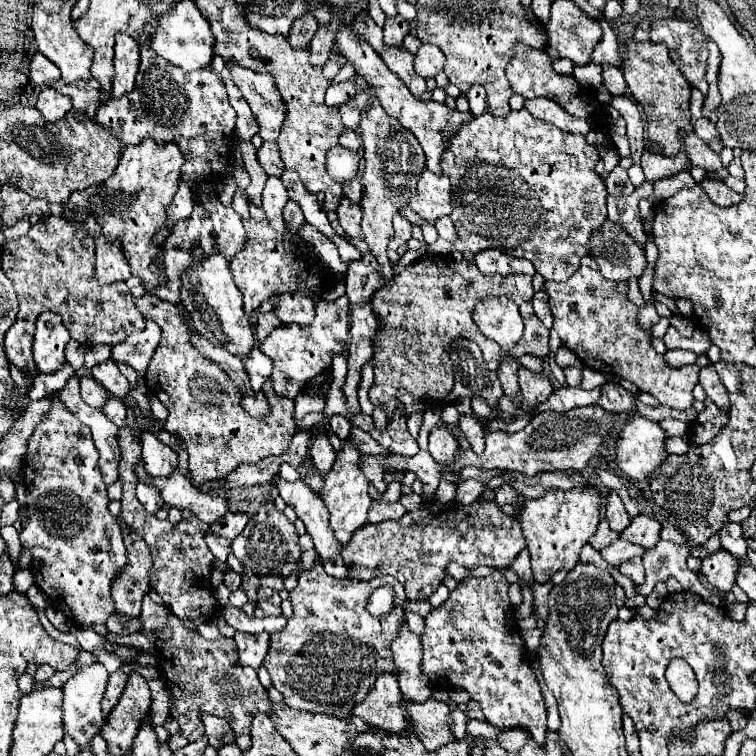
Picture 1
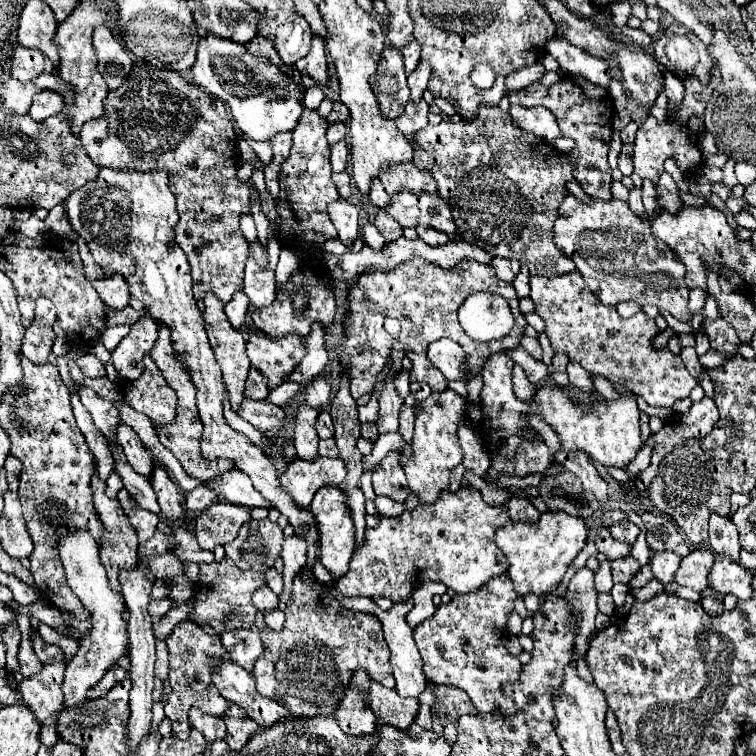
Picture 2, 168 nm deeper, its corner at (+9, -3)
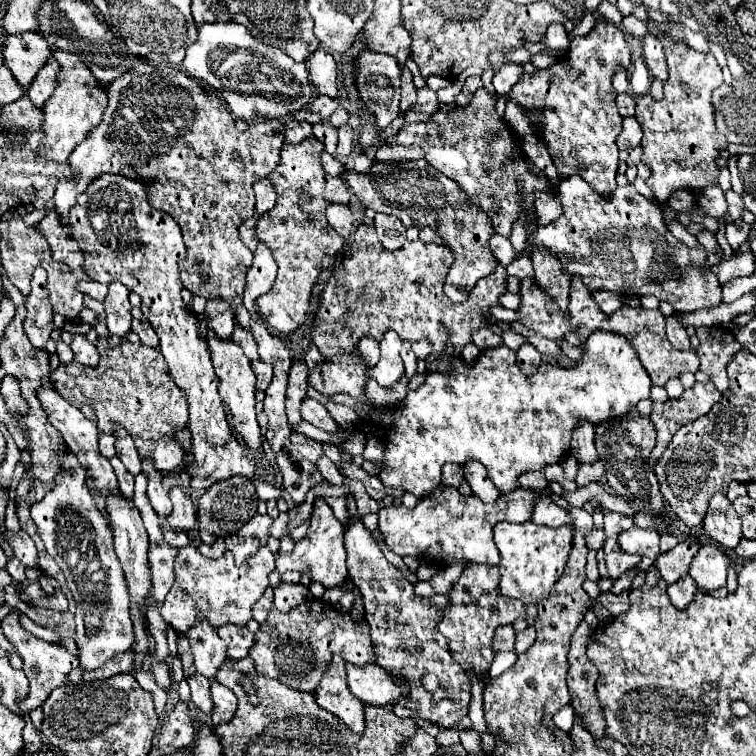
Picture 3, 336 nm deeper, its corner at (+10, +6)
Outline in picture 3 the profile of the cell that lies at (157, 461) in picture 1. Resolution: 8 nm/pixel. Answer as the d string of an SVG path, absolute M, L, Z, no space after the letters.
M173 487L169 491L169 497L173 501L173 513L167 519L169 527L179 533L195 531L197 529L197 511L193 507L193 501L179 487Z

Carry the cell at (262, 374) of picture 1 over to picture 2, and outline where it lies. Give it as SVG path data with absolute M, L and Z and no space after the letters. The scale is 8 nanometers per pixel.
M250 368L250 376L246 380L246 398L252 398L252 400L262 400L268 396L268 388L266 388L266 378L256 370L256 368Z

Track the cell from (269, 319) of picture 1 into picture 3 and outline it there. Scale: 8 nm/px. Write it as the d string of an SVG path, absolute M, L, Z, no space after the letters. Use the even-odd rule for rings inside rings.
M309 137L296 145L283 145L281 163L275 169L279 175L269 175L269 181L277 193L277 203L257 221L259 241L271 249L279 265L275 285L267 295L257 299L257 309L261 311L261 317L279 333L291 333L307 321L311 287L325 269L335 265L345 245L345 239L341 239L341 235L329 227L325 209L331 203L347 205L351 193L341 177L331 177L321 167L319 157L323 149L323 143L315 137ZM273 245L277 245L277 253Z

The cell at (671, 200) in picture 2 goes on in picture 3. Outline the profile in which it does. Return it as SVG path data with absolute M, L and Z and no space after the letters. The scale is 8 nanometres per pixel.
M675 191L671 197L669 197L669 203L667 203L673 211L679 211L679 213L689 213L693 207L695 207L695 197L691 191Z

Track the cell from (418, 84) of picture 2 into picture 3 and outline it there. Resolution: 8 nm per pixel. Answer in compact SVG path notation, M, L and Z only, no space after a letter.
M405 69L401 73L401 113L407 113L413 105L415 105L415 99L417 99L417 89L413 87L413 79L411 79L411 71Z

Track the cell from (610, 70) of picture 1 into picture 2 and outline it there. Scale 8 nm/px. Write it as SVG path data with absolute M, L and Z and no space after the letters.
M554 38L548 40L546 52L552 54L560 62L560 68L564 72L582 76L584 80L592 80L594 86L610 88L612 74L610 74L608 64L604 64L604 60L598 60L590 56L588 52L582 52L580 48L570 46L568 40L554 40Z

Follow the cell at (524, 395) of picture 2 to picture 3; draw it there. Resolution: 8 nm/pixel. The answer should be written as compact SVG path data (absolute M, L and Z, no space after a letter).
M523 343L519 347L519 351L517 351L517 365L521 367L521 371L525 375L535 373L539 369L539 365L541 365L541 359L543 359L541 353L531 343Z

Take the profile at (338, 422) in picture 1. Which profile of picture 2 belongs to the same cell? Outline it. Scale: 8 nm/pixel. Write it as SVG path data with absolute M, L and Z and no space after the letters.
M326 410L320 412L318 422L316 422L316 430L318 430L320 438L334 438L334 424L332 424L332 418Z

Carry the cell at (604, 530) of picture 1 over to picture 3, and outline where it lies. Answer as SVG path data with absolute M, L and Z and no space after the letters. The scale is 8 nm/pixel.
M633 525L629 531L619 535L619 543L621 543L621 549L625 553L637 553L637 555L645 555L645 557L657 559L661 555L659 537L661 535L651 527L643 529L643 527Z

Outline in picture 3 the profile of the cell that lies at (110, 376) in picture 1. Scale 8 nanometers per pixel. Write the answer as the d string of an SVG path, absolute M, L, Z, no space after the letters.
M73 335L71 349L75 353L75 361L77 363L87 365L87 367L97 367L97 363L99 363L99 351L97 351L97 347L93 343L89 343L85 339L85 335Z

